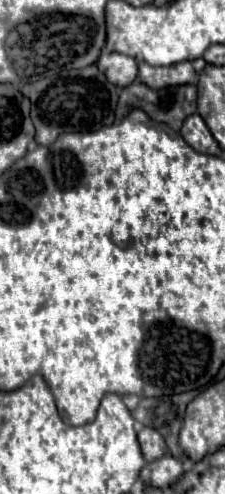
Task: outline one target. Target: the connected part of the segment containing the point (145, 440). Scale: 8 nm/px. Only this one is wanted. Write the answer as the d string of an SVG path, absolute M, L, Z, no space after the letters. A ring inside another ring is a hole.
M145 428L139 432L139 444L141 444L141 452L147 462L153 462L155 458L161 458L167 452L163 436L151 428Z

